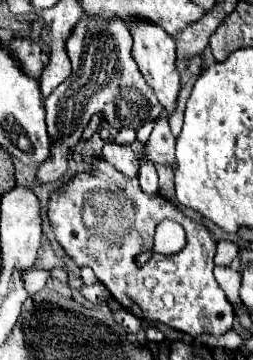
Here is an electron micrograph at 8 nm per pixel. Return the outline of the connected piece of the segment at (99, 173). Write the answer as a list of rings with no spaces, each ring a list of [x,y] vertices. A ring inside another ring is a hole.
[[[95,158],[93,168],[77,174],[71,182],[51,194],[47,218],[57,242],[77,266],[91,266],[99,282],[115,300],[141,320],[167,324],[189,336],[225,334],[231,330],[235,310],[213,278],[215,240],[209,230],[189,220],[165,196],[145,194],[137,178],[125,178],[105,160]],[[161,220],[177,220],[187,232],[187,246],[179,254],[151,254],[151,260],[137,268],[135,256],[153,250],[155,228]]]

